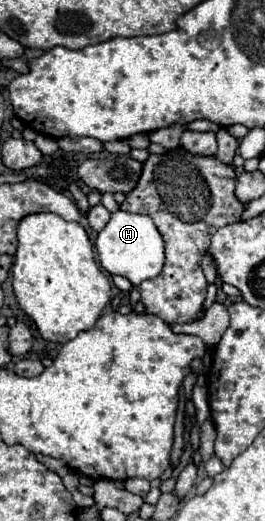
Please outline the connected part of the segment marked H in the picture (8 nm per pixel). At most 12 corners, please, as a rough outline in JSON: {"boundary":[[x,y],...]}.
{"boundary":[[116,210],[98,232],[104,270],[134,286],[164,266],[146,214]]}

